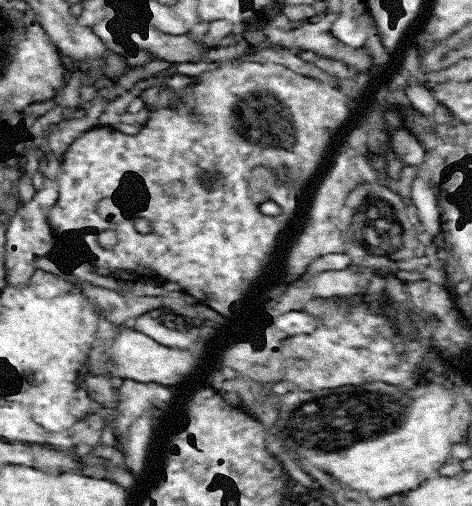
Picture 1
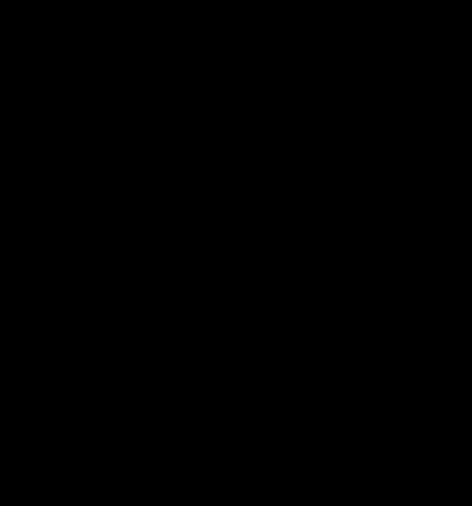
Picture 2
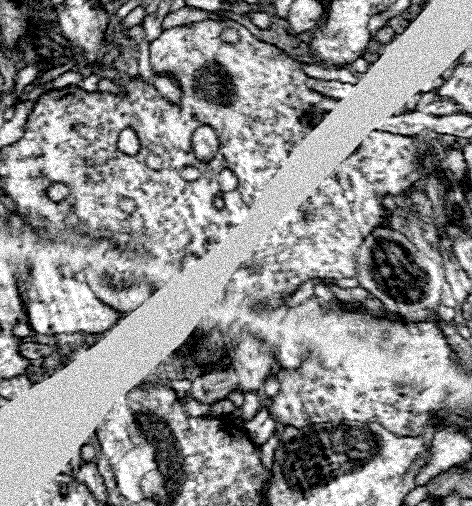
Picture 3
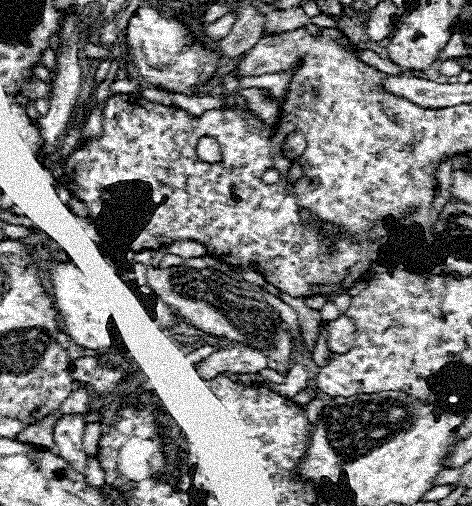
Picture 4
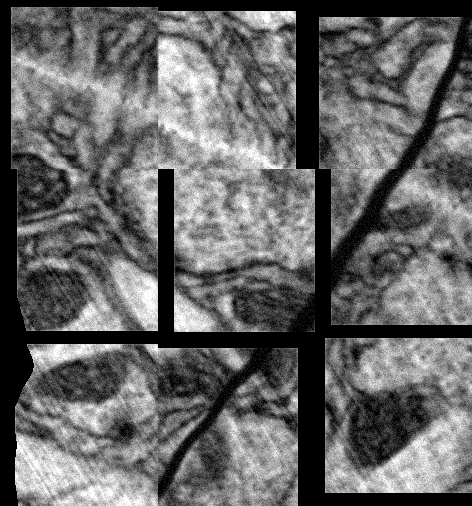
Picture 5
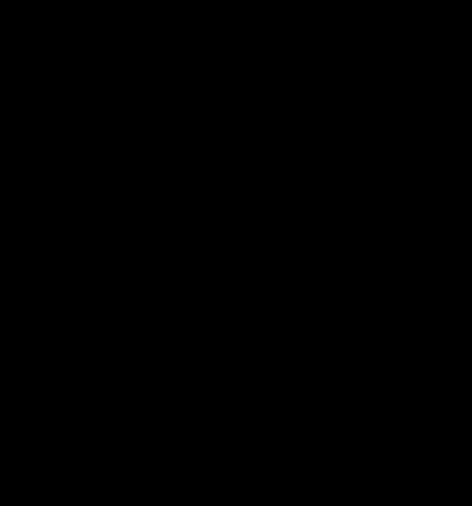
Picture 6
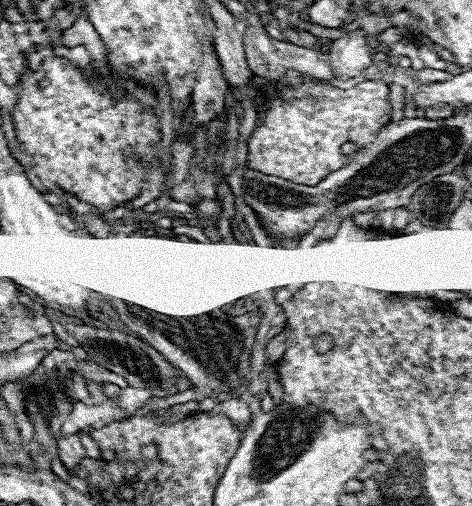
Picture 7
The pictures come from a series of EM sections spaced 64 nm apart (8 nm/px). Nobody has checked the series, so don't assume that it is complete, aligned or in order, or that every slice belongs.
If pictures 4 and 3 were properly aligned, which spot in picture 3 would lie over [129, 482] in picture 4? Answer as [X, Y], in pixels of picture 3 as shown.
[128, 501]

